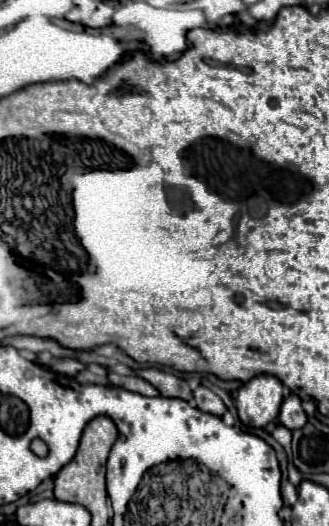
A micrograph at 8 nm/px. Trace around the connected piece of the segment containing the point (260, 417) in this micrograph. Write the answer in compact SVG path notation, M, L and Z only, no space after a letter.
M262 374L246 382L236 400L236 410L242 424L262 428L278 416L284 398L282 382L276 376Z

